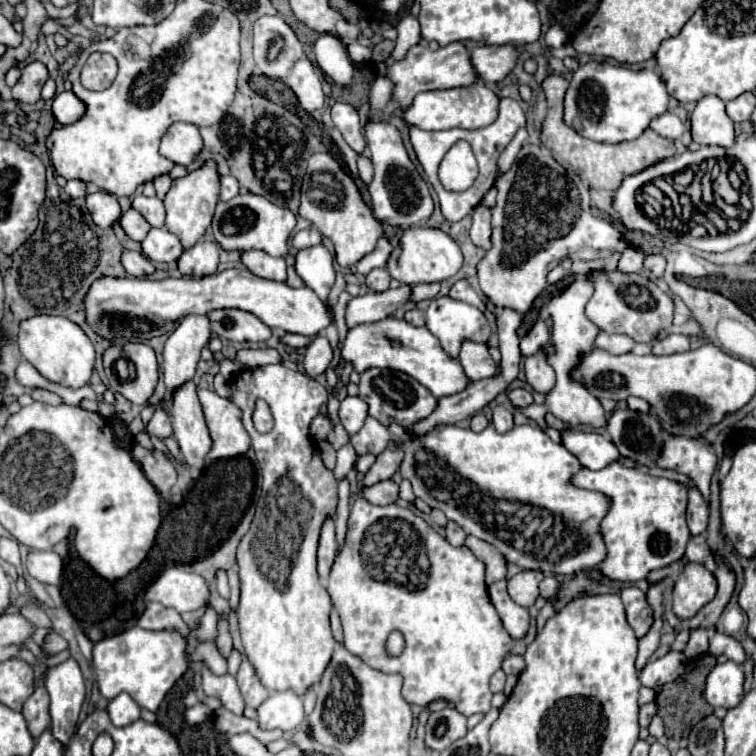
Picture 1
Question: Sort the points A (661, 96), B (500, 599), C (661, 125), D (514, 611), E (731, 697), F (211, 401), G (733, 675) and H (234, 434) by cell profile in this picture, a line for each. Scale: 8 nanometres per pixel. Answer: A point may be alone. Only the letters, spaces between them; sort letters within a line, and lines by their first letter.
A
B D
C
E G
F H

